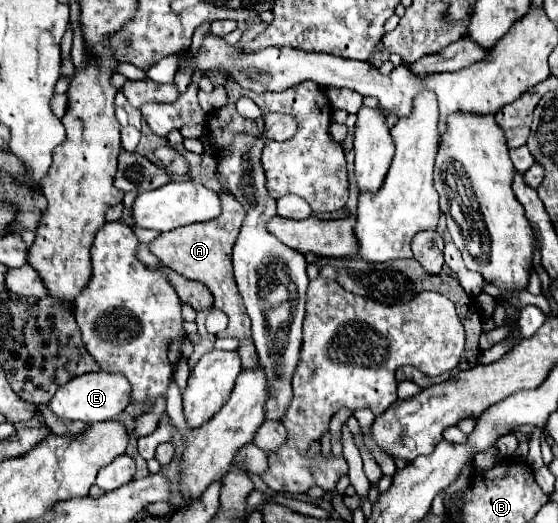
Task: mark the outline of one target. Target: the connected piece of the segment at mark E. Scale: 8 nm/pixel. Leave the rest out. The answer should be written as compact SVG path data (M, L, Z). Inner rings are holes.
M89 372L81 374L67 382L67 386L59 388L51 402L47 404L59 418L83 420L83 422L103 422L121 414L131 404L131 384L123 374L115 372Z

